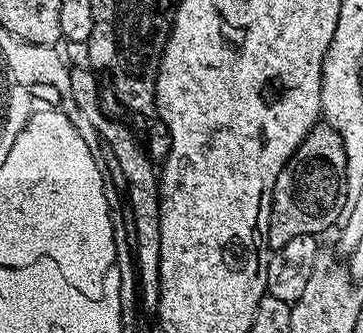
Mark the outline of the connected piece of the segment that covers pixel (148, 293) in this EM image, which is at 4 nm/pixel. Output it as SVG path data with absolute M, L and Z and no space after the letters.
M74 68L70 70L69 101L74 101L75 107L73 106L73 109L75 111L78 109L79 112L86 117L87 124L102 137L102 142L110 149L110 154L114 157L114 166L118 169L118 174L122 177L123 184L126 185L126 198L130 201L131 212L134 213L132 225L134 227L134 235L136 236L134 248L136 251L136 281L140 291L140 302L143 307L150 306L150 308L154 308L158 305L158 265L160 264L160 216L158 215L159 175L156 173L156 166L150 163L150 158L146 155L145 148L138 143L139 135L135 133L125 121L119 120L117 117L114 117L115 119L109 118L109 116L102 111L102 98L98 95L98 90L100 91L100 78L95 71L89 68L83 68L83 70L76 70L76 68Z

